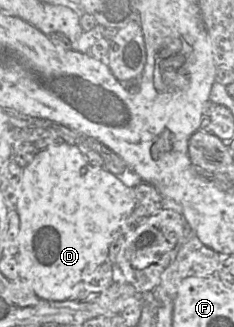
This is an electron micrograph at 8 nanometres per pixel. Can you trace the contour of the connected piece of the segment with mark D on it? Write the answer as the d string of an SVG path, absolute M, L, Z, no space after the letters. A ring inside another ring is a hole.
M68 143L53 144L39 150L32 162L22 170L16 211L20 219L18 234L19 279L37 297L51 301L82 300L103 288L92 284L92 274L108 261L109 247L124 220L139 205L135 187L128 187L103 167L92 166L83 149Z

